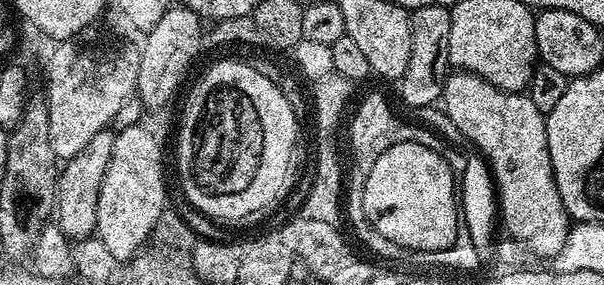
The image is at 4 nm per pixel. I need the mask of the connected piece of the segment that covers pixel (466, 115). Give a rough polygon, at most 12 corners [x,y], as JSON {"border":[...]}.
{"border":[[471,72],[447,120],[490,168],[516,245],[553,258],[569,217],[547,117]]}

